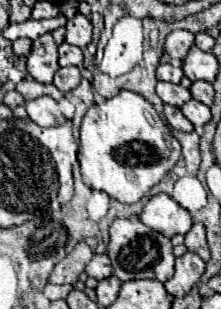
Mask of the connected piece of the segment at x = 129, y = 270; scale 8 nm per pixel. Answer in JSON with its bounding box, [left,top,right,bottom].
[108,219,174,281]

